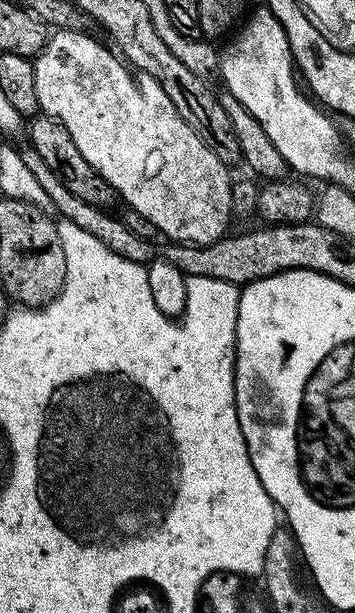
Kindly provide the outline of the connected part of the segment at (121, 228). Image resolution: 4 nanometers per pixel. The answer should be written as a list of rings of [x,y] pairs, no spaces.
[[[24,148],[20,150],[20,155],[26,164],[26,168],[30,168],[30,173],[34,175],[34,180],[38,180],[42,192],[46,192],[46,196],[50,196],[52,210],[55,213],[60,213],[64,222],[78,224],[78,228],[90,232],[90,236],[95,236],[105,248],[110,248],[110,252],[122,256],[122,260],[147,264],[157,257],[154,248],[156,246],[151,241],[140,239],[132,233],[115,213],[112,215],[112,212],[109,212],[103,206],[86,204],[86,200],[78,200],[78,196],[74,196],[74,192],[70,192],[70,188],[66,188],[66,184],[59,174],[50,172],[50,168],[46,168],[46,164],[42,164],[42,156],[38,156],[38,152],[34,152],[31,148]]]

